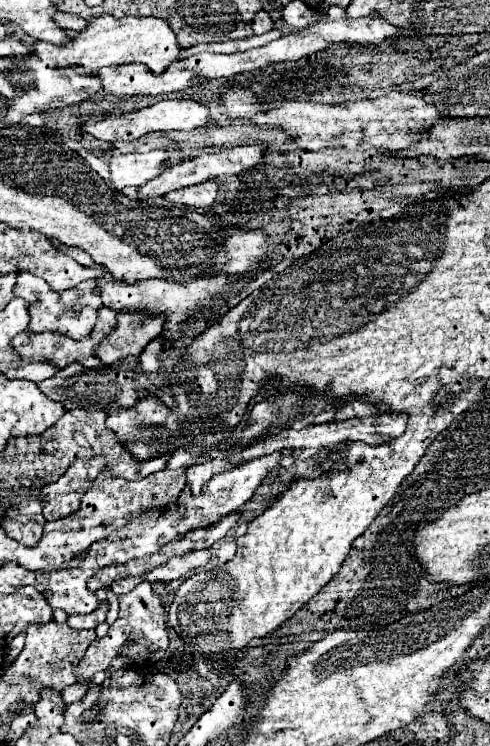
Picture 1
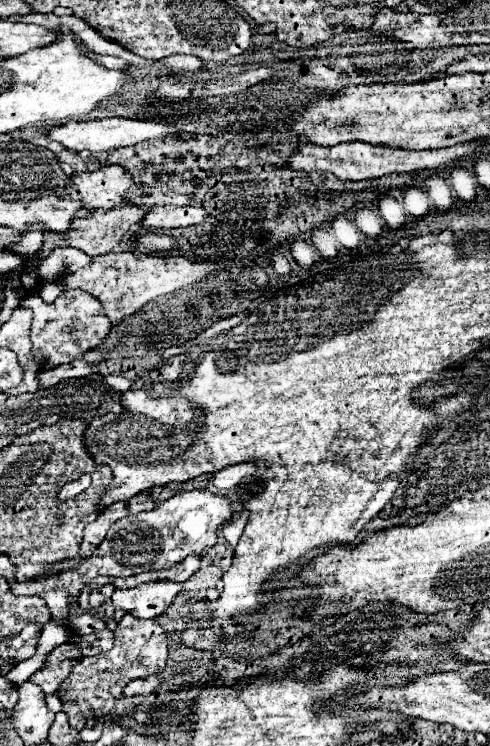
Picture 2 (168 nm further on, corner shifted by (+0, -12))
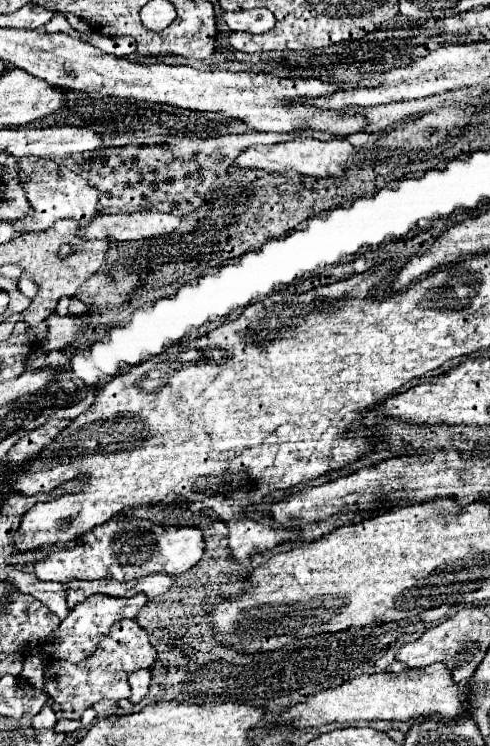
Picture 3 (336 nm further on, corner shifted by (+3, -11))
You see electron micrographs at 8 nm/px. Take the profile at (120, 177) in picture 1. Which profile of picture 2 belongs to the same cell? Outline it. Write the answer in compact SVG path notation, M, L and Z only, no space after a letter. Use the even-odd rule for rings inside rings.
M116 164L102 166L98 172L82 172L70 178L70 194L76 200L84 200L88 210L114 208L124 202L124 194L132 186L132 174Z

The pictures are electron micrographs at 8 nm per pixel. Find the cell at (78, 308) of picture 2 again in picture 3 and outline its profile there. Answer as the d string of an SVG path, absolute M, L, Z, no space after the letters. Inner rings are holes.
M51 313L47 317L47 325L49 325L49 337L45 343L41 343L41 347L45 351L57 351L61 347L65 347L67 343L71 343L75 339L75 333L83 331L85 325L89 323L87 315L67 315L67 317L59 317L55 313Z

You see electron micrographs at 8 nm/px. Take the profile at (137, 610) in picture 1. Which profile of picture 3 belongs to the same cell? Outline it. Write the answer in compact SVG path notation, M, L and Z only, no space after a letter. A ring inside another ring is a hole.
M121 619L117 621L109 635L97 645L93 655L73 665L69 661L51 661L45 665L43 673L43 691L61 707L61 717L79 719L85 709L93 707L103 697L119 701L131 697L131 687L127 683L129 673L137 669L149 669L155 663L155 649L149 643L147 633L133 621Z

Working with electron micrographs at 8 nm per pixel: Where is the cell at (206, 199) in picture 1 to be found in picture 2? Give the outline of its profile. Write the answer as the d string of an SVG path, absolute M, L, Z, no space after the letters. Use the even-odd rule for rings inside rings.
M152 206L142 220L146 228L174 228L200 224L206 216L202 206Z

